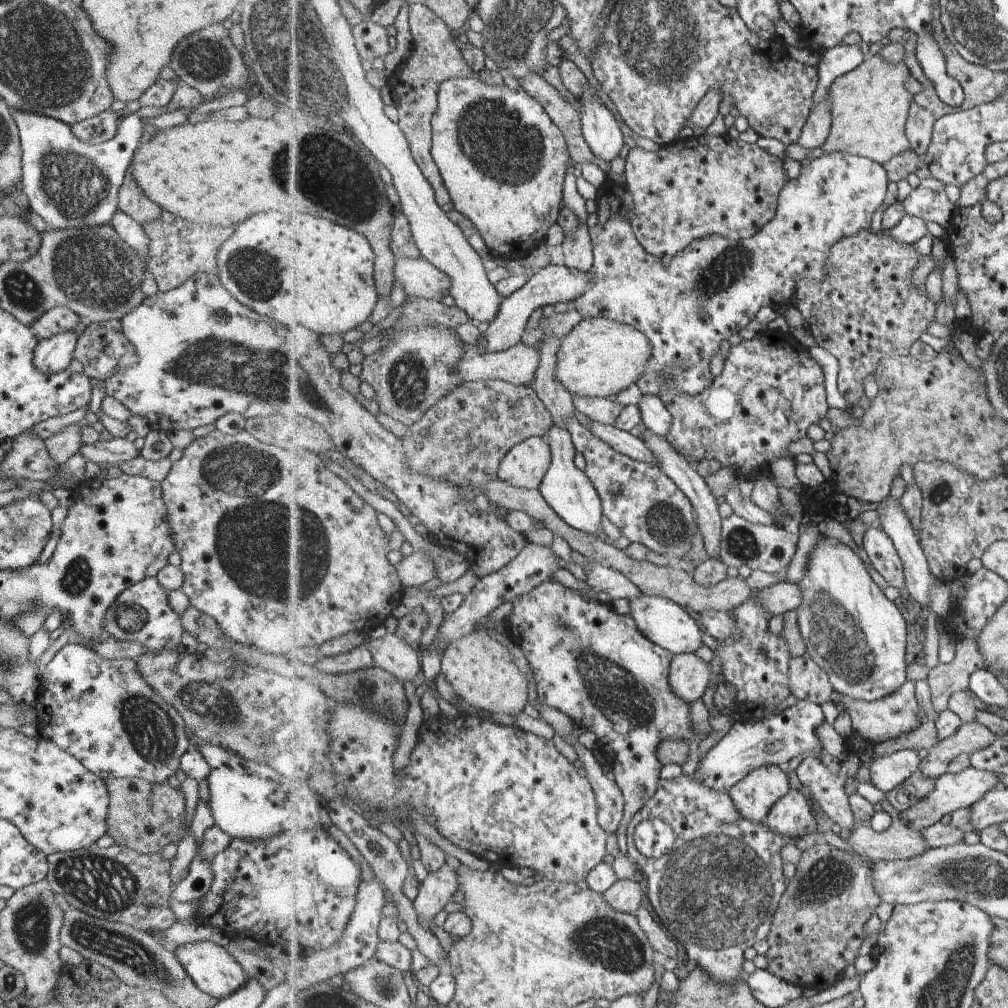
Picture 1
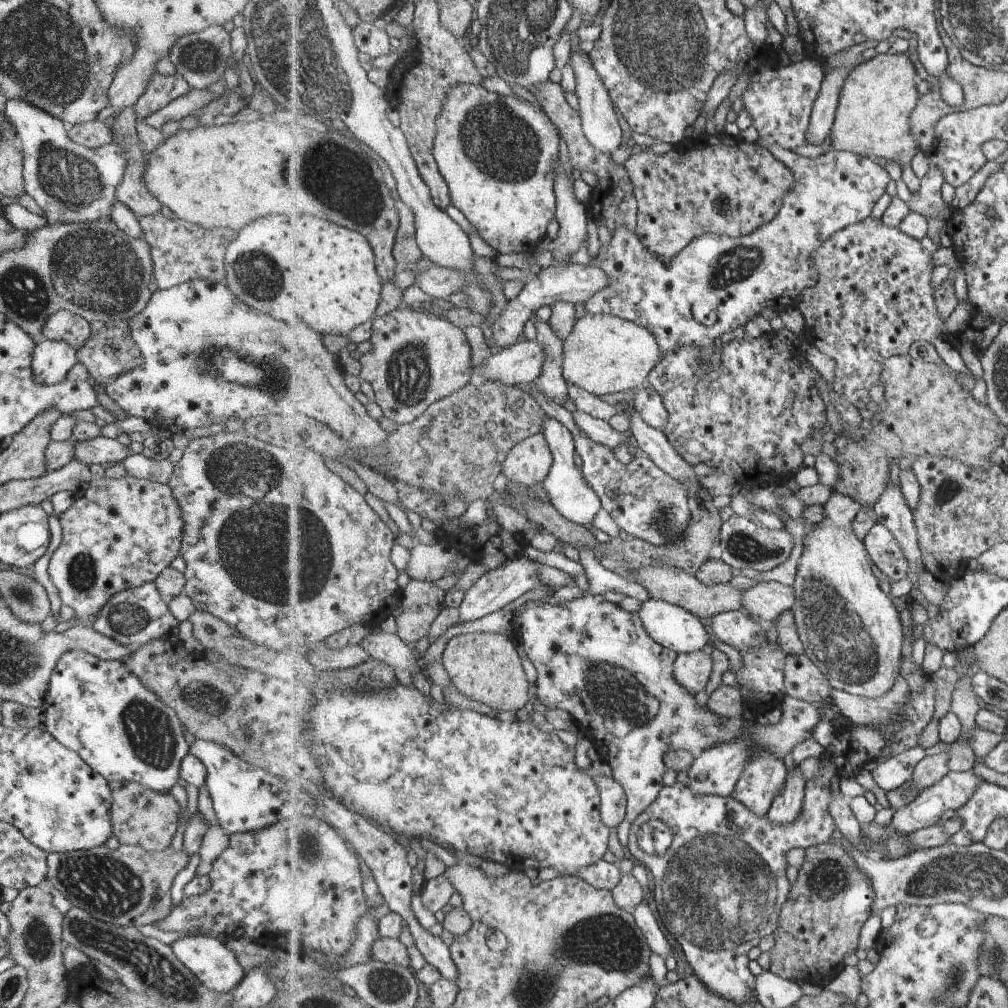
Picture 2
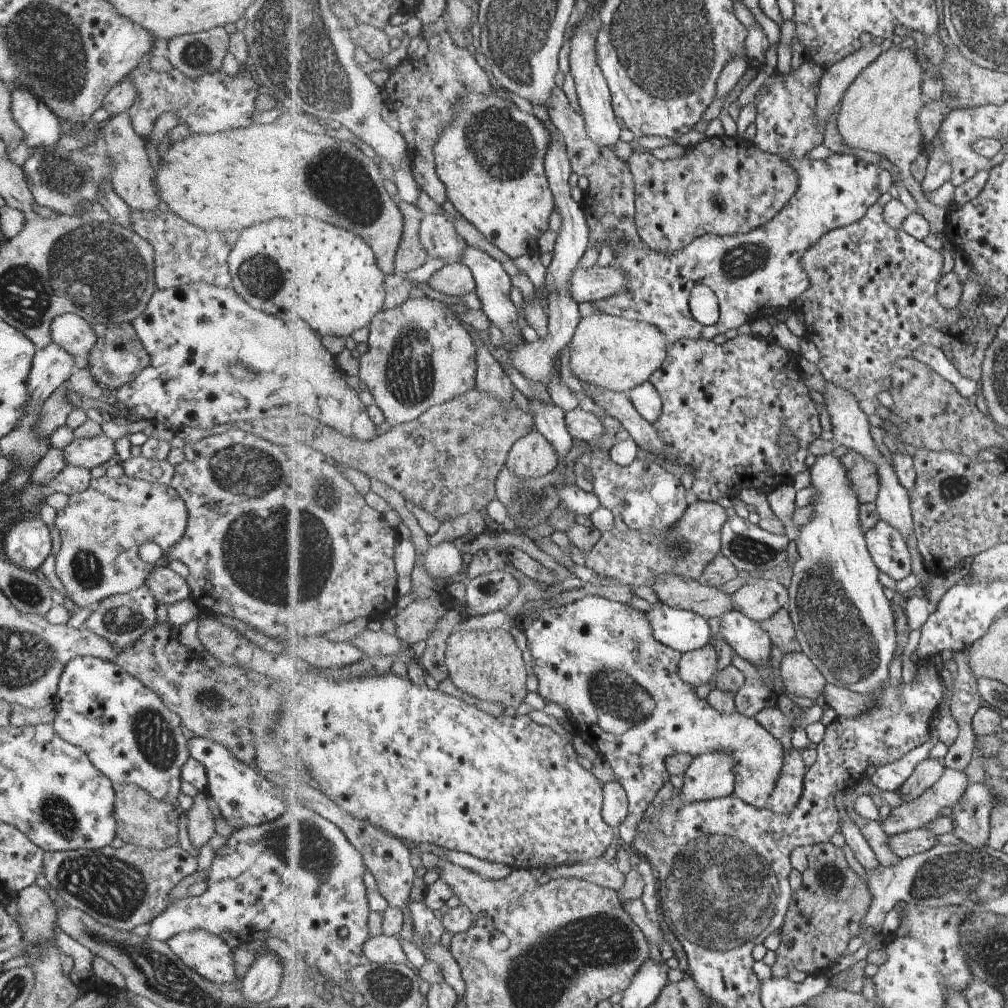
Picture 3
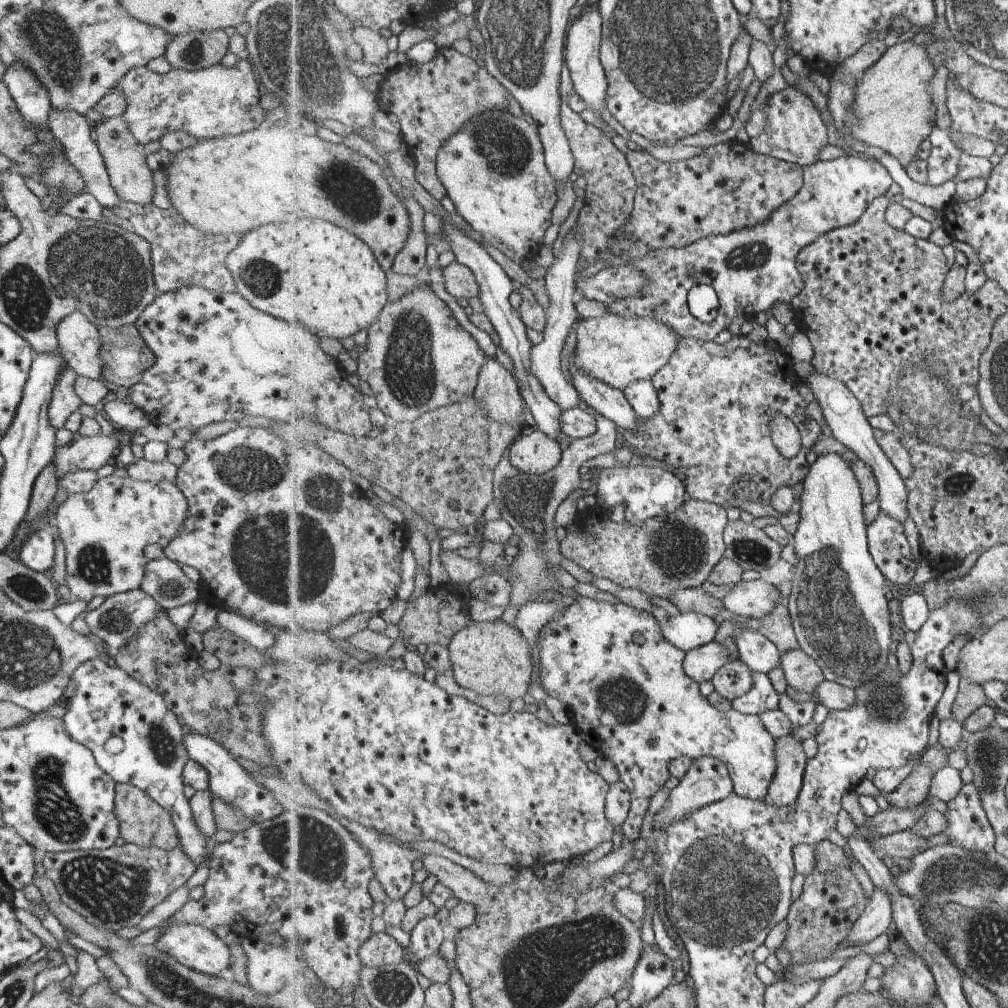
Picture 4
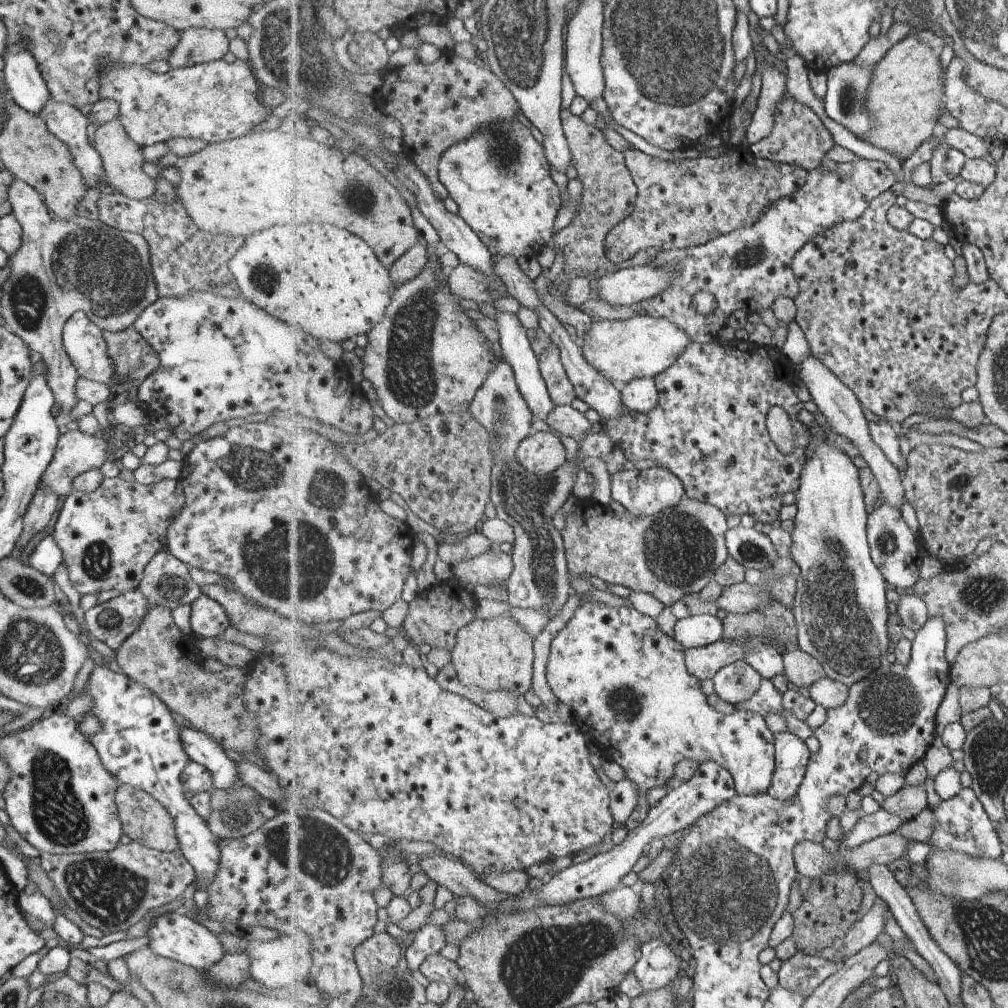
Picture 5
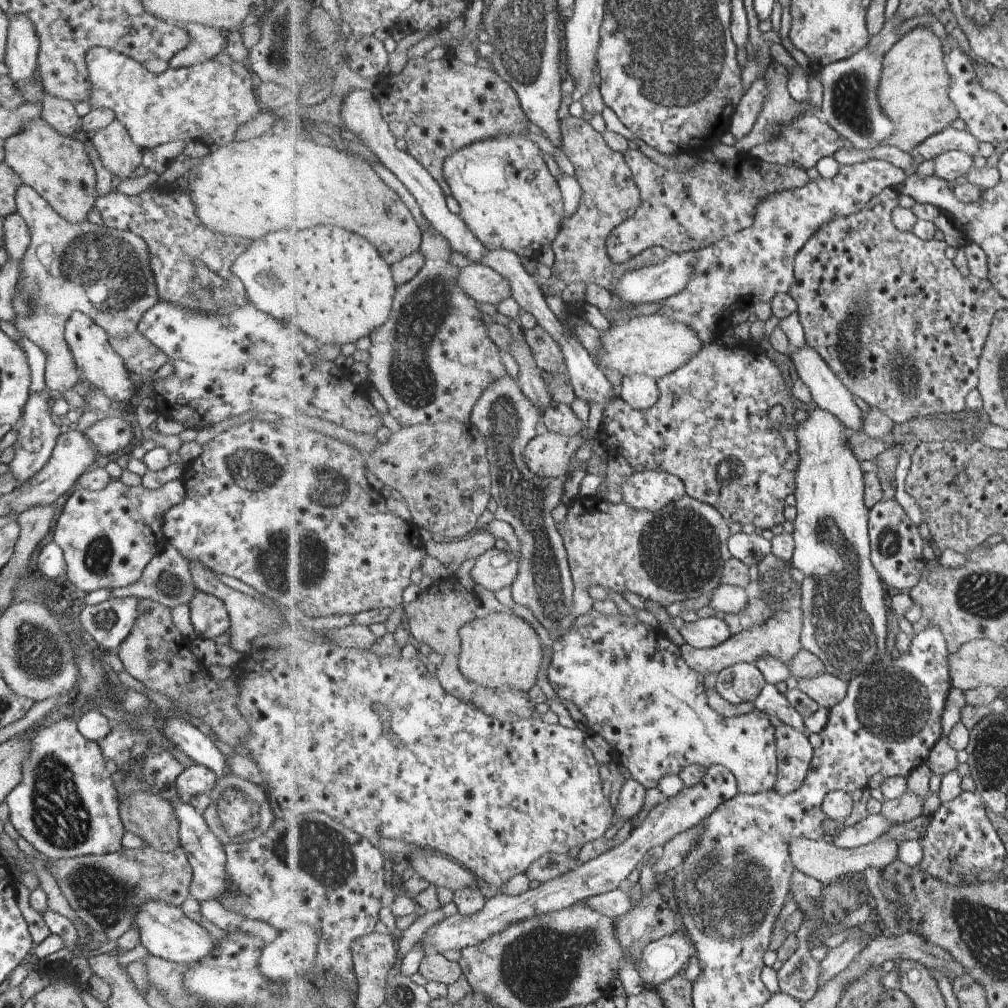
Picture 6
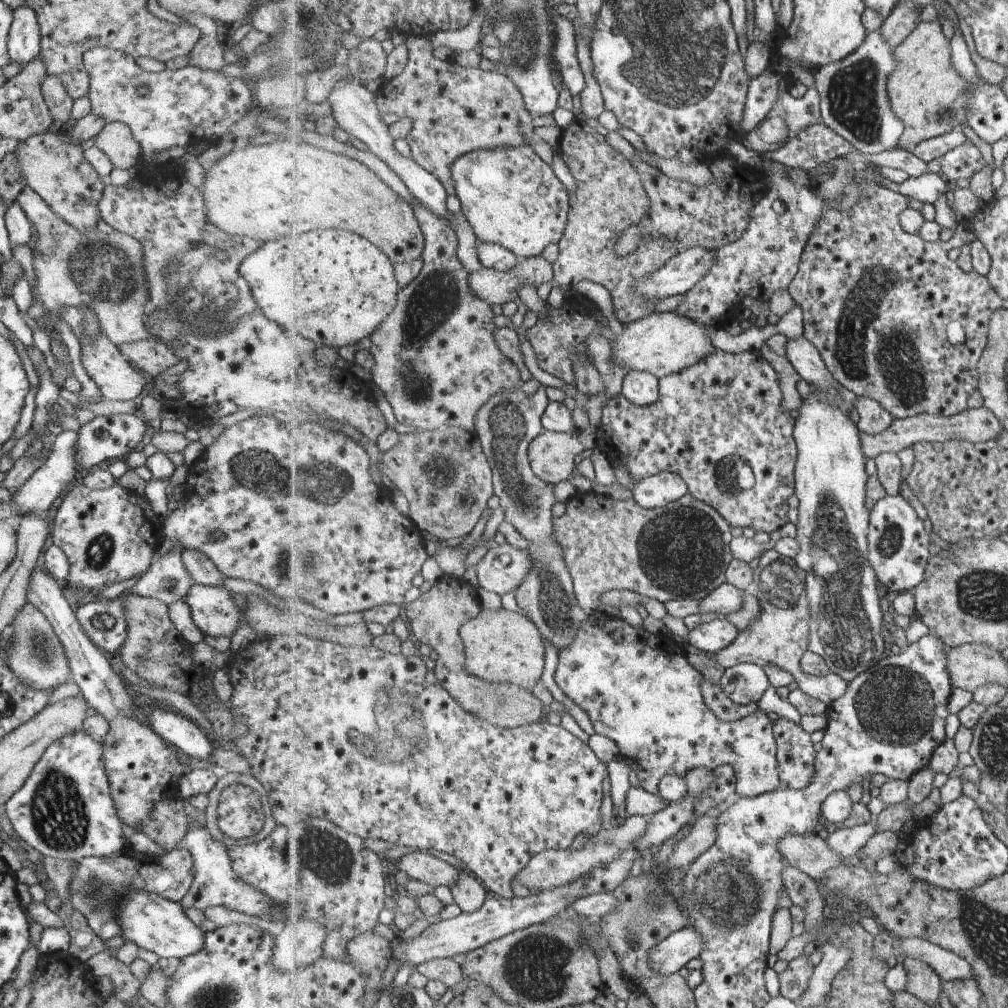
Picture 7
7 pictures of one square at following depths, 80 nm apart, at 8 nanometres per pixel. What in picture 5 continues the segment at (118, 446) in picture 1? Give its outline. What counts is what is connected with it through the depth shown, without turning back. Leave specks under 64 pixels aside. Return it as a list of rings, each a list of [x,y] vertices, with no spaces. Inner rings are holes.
[[[69,430],[57,438],[56,448],[51,461],[38,482],[43,490],[67,497],[71,490],[71,480],[83,472],[99,469],[107,459],[111,459],[111,446],[103,437],[90,436],[77,430]]]

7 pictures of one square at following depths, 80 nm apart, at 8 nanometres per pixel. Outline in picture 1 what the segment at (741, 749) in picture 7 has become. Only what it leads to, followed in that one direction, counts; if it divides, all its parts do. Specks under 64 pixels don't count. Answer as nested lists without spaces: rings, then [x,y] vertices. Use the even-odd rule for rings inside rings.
[[[552,578],[545,581],[541,585],[535,587],[530,593],[518,597],[513,601],[513,611],[508,617],[511,623],[511,628],[513,630],[513,636],[521,640],[520,648],[523,648],[523,653],[527,658],[526,661],[532,672],[534,681],[535,681],[535,690],[538,695],[538,699],[547,706],[554,706],[555,709],[567,713],[572,717],[576,722],[587,728],[587,722],[593,722],[593,733],[597,734],[597,740],[599,745],[599,750],[607,752],[607,756],[611,756],[613,760],[612,771],[616,779],[616,783],[619,785],[619,788],[623,791],[625,799],[625,808],[624,808],[624,817],[621,821],[620,827],[618,828],[617,838],[618,844],[621,852],[627,854],[627,826],[629,822],[633,820],[633,816],[643,809],[647,804],[647,801],[650,798],[654,797],[654,794],[660,789],[660,778],[661,778],[661,768],[663,764],[658,757],[658,751],[660,746],[665,741],[687,741],[691,746],[696,746],[700,741],[700,736],[694,727],[694,722],[692,721],[692,706],[684,698],[678,697],[674,690],[672,689],[672,684],[670,683],[670,670],[672,666],[672,660],[674,659],[674,653],[670,650],[667,650],[665,647],[655,644],[646,634],[641,632],[641,629],[638,627],[636,620],[633,618],[633,615],[624,615],[616,612],[611,604],[604,603],[601,601],[597,595],[595,596],[583,596],[580,594],[573,594],[571,589],[565,588],[563,584],[559,582],[552,581]],[[611,720],[615,722],[615,726],[621,726],[619,722],[625,722],[625,726],[629,724],[629,728],[634,728],[633,730],[619,730],[615,732],[611,728]],[[763,765],[749,773],[730,790],[741,814],[763,823],[777,801],[790,791],[789,778],[778,765]]]

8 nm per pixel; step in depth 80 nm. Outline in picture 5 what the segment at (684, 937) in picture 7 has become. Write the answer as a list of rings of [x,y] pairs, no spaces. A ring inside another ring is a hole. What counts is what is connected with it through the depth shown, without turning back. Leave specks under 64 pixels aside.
[[[657,938],[644,942],[640,947],[639,958],[634,967],[635,978],[641,982],[643,992],[655,992],[665,989],[675,978],[678,978],[681,971],[681,956],[675,954],[673,946]]]

